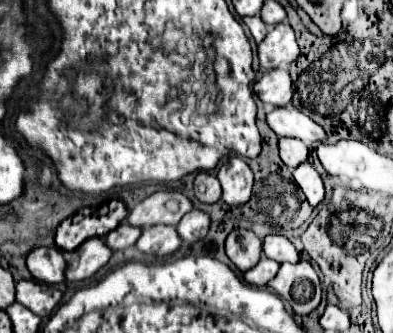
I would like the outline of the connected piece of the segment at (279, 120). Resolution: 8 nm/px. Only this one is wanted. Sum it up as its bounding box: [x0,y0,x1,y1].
[266,105,328,145]

